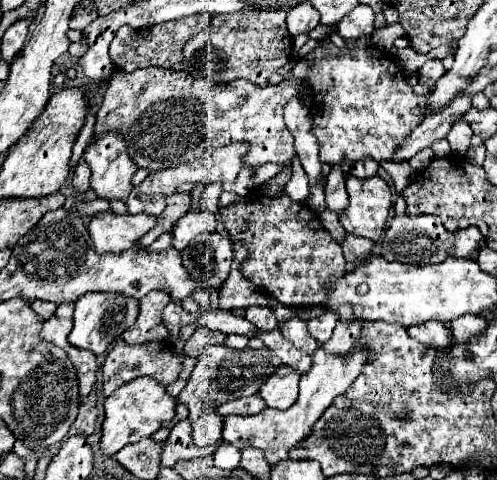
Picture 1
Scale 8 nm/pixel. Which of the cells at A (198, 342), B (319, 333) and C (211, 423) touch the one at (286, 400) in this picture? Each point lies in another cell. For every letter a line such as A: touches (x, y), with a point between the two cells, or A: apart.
A: apart
B: apart
C: touches (267, 377)

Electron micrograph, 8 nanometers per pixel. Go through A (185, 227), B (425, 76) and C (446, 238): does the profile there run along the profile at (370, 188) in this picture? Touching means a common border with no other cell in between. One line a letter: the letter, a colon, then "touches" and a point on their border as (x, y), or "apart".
A: apart
B: apart
C: touches (385, 227)

